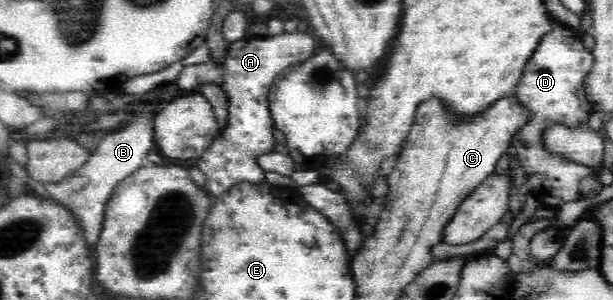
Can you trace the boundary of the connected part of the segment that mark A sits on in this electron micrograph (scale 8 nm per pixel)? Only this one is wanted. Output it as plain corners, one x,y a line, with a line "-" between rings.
285,33
279,37
263,39
246,38
230,42
229,50
221,67
214,63
183,66
173,84
183,93
195,92
199,82
211,80
224,89
229,97
227,131
216,135
203,155
197,157
192,165
205,175
205,191
216,197
229,189
235,182
247,180
263,182
265,171
255,165
253,156
275,152
275,125
268,108
267,85
271,85
279,75
295,65
305,63
317,53
316,41
309,33

